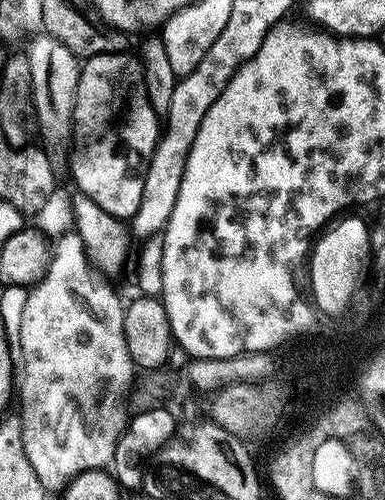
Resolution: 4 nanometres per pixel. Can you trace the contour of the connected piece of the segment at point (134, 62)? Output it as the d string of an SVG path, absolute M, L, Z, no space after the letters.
M107 53L84 60L73 110L71 172L77 182L76 190L95 201L99 209L122 221L132 220L139 209L139 201L143 201L143 181L159 138L159 116L155 109L151 109L151 101L147 97L145 78L141 72L143 64L140 58L133 56L132 59L131 56L129 53Z

